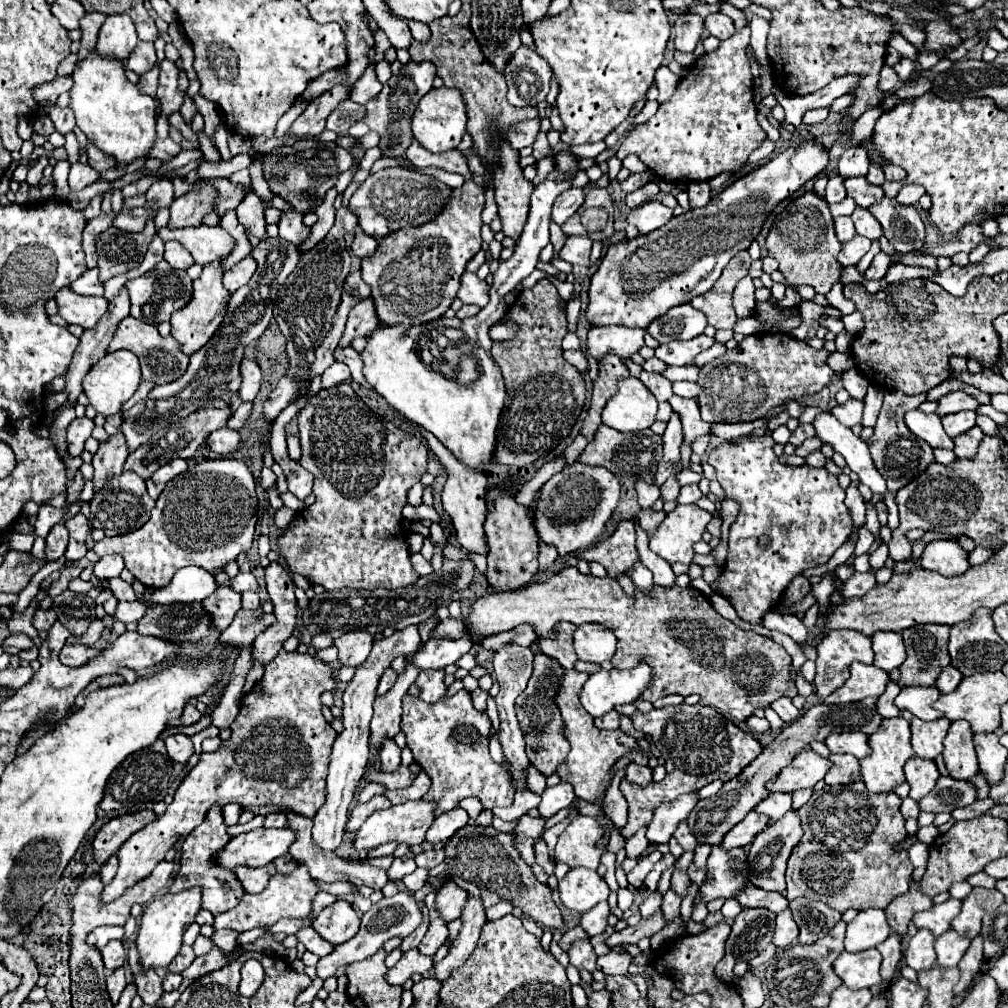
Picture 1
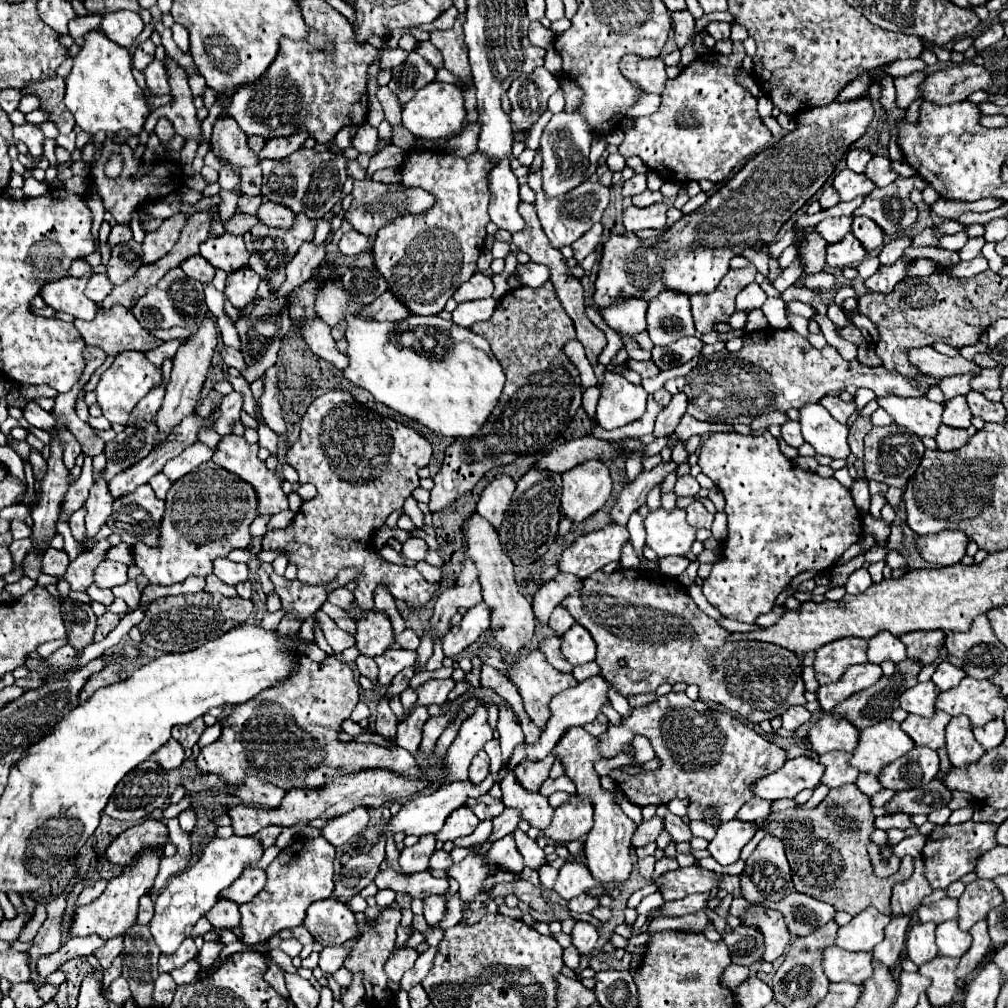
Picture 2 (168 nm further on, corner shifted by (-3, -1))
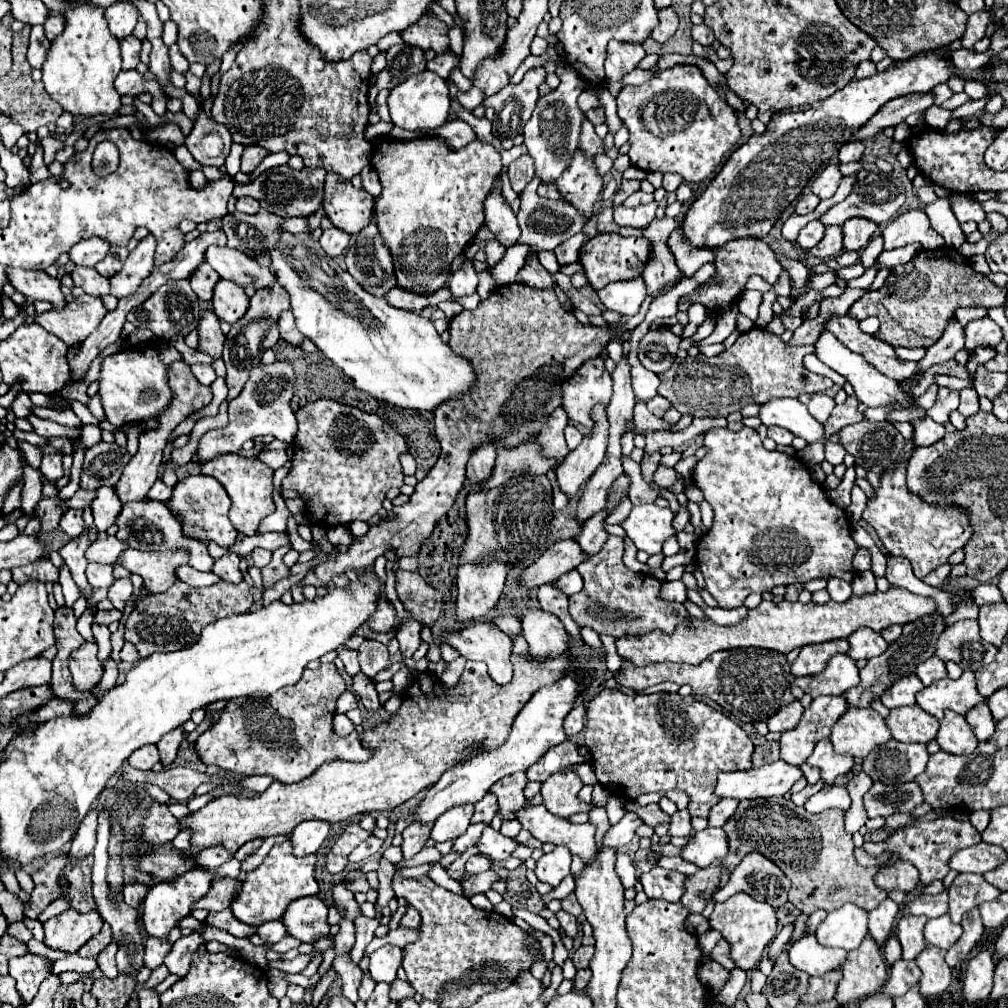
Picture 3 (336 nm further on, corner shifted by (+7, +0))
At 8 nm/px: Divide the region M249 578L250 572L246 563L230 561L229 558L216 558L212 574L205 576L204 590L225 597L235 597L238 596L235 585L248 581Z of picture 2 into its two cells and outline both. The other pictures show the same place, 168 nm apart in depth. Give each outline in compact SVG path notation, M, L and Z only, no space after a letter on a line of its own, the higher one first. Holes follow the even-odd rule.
M229 558L214 559L212 574L215 574L222 583L227 583L229 586L235 586L250 578L246 563L230 561Z
M209 574L205 576L205 587L206 592L212 594L220 594L225 597L238 596L235 586L229 586L227 583L222 583L221 579L217 578L215 574Z

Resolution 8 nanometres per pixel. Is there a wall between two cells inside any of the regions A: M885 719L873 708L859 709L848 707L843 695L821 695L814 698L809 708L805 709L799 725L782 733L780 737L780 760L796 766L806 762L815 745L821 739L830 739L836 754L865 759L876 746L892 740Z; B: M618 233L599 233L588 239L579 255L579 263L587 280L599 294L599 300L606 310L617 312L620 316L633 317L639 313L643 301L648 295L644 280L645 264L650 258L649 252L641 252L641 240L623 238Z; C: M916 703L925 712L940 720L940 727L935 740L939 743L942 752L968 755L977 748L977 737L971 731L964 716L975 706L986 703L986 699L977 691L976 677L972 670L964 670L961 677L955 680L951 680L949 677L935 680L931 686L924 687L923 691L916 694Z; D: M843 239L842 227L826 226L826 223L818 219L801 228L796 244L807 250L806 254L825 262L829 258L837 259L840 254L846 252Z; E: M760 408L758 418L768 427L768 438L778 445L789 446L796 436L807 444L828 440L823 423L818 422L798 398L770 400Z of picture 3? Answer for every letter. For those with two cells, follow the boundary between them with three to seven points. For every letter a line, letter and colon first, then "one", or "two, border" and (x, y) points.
A: two, border (847, 706), (832, 726), (830, 738)
B: two, border (641, 277), (633, 277), (630, 280), (611, 281), (598, 292)
C: two, border (963, 716), (960, 713), (947, 709), (940, 720)
D: two, border (826, 226), (823, 237), (808, 251)
E: two, border (767, 426), (777, 425), (783, 427), (793, 437)

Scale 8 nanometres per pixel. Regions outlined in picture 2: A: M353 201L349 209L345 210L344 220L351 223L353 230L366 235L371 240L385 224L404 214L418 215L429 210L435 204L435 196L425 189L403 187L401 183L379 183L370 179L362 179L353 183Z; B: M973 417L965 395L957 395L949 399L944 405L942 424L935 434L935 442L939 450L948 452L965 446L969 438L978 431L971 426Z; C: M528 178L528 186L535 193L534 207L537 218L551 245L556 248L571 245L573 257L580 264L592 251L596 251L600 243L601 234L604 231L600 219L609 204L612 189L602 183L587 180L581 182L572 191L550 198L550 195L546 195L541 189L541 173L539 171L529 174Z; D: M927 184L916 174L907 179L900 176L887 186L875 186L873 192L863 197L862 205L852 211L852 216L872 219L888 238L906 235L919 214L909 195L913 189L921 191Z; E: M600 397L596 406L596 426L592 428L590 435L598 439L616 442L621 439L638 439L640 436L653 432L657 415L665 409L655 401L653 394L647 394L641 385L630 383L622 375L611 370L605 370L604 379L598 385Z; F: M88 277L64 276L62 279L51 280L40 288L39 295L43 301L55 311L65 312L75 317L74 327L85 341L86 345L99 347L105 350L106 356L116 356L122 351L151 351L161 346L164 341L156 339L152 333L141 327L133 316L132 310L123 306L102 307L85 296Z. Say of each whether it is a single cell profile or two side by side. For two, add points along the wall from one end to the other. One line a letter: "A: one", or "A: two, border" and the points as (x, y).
A: one
B: two, border (942, 424), (956, 428), (970, 426)
C: two, border (599, 222), (595, 222), (570, 244)
D: one
E: two, border (648, 395), (645, 401), (645, 410), (638, 419), (610, 429), (598, 424), (596, 425)
F: two, border (98, 304), (96, 313), (90, 320), (75, 319)

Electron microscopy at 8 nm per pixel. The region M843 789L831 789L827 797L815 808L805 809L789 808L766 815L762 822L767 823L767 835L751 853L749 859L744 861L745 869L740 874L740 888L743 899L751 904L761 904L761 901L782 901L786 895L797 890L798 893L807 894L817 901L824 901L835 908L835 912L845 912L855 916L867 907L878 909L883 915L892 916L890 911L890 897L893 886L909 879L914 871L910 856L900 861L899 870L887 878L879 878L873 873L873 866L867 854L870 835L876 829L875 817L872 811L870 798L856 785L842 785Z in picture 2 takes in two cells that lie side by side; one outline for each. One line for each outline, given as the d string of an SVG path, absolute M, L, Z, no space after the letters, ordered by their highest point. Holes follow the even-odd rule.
M842 785L843 789L831 789L827 797L815 808L805 809L789 808L766 815L762 822L767 823L767 834L783 841L785 855L790 866L794 888L798 893L807 894L817 901L824 901L835 908L835 912L845 912L855 916L867 907L878 909L883 915L892 916L890 911L890 897L893 886L909 879L914 871L914 865L910 856L905 856L900 861L899 870L887 878L879 878L873 873L873 866L867 854L870 843L870 835L876 829L875 817L872 811L870 798L856 785Z
M769 834L765 835L744 863L745 869L740 874L740 897L750 901L751 904L761 904L761 901L782 901L786 895L795 890L782 840Z

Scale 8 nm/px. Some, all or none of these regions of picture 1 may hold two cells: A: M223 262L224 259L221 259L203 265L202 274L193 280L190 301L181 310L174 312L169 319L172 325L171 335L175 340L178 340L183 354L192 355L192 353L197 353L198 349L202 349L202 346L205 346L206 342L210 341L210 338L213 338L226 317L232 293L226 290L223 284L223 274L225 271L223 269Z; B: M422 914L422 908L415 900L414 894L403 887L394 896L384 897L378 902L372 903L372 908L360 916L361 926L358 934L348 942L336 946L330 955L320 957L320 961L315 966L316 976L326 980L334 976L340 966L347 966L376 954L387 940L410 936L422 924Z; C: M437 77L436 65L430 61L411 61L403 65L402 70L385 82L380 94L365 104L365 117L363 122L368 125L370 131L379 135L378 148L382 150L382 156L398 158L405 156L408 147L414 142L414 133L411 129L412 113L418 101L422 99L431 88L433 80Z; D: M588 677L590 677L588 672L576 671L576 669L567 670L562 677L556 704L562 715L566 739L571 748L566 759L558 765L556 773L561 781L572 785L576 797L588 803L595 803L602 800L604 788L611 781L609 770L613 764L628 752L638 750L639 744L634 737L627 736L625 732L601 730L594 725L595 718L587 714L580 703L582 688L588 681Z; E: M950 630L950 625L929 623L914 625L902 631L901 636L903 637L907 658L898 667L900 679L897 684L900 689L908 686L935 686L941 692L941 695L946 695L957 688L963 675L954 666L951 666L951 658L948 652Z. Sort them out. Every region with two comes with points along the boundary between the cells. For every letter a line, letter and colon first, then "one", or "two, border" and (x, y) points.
A: one
B: one
C: one
D: one
E: two, border (950, 665), (948, 664), (940, 672), (934, 682), (935, 685)

